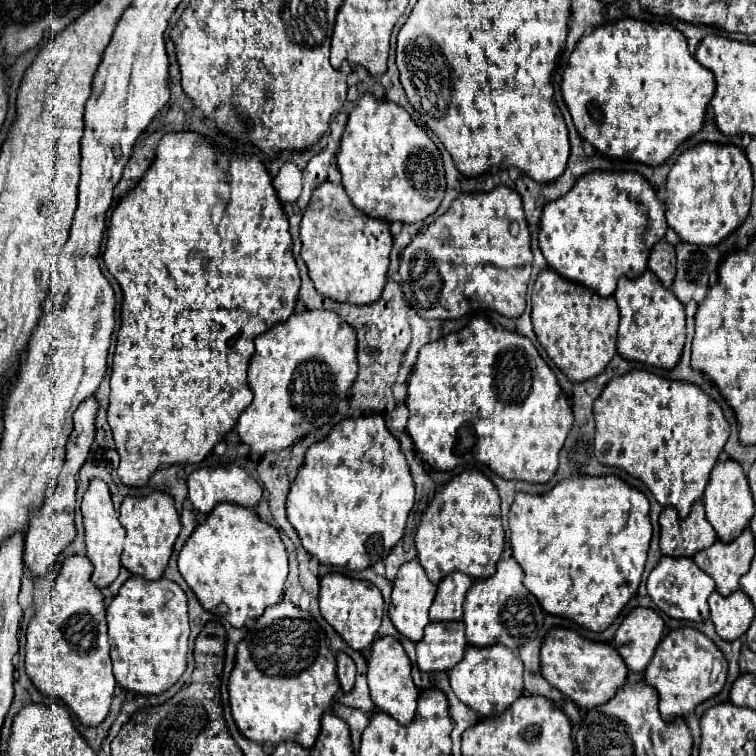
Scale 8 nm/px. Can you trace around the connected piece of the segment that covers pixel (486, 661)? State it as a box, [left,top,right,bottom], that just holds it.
[450,645,522,717]

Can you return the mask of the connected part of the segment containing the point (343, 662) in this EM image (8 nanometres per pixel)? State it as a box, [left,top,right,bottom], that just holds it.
[336,653,356,693]

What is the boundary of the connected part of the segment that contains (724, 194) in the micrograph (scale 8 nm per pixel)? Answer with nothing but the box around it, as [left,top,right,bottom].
[666,143,752,245]

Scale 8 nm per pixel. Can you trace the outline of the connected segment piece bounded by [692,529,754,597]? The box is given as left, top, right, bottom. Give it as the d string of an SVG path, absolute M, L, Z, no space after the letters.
M744 529L734 541L716 541L712 547L696 553L692 559L704 573L714 579L716 591L726 597L738 591L738 581L750 569L752 557L754 537L748 529Z

